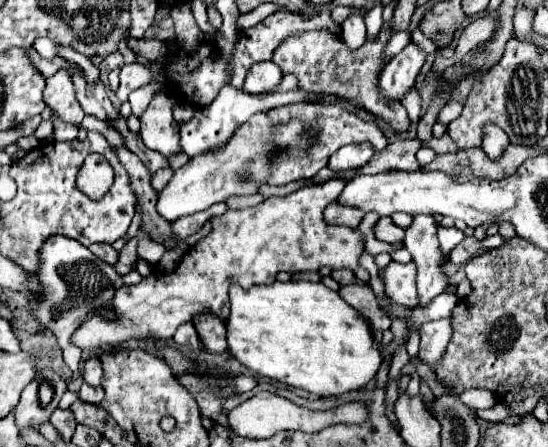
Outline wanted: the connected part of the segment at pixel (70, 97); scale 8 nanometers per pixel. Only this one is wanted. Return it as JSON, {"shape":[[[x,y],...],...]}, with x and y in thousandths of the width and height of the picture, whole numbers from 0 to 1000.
{"shape":[[[102,161],[84,179],[80,197],[80,233],[113,268],[135,282],[146,282],[153,264],[153,246],[139,224],[139,206],[131,179],[120,161]]]}

